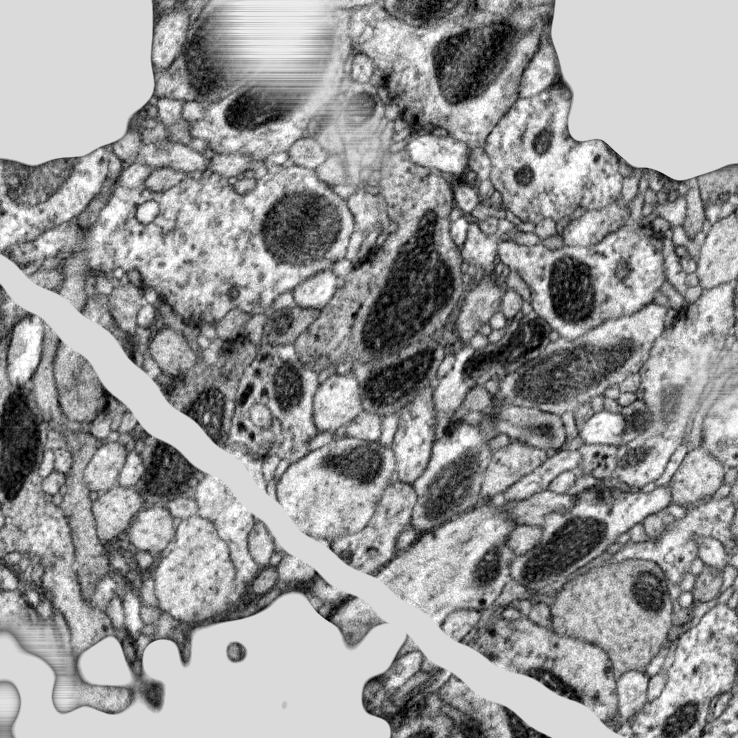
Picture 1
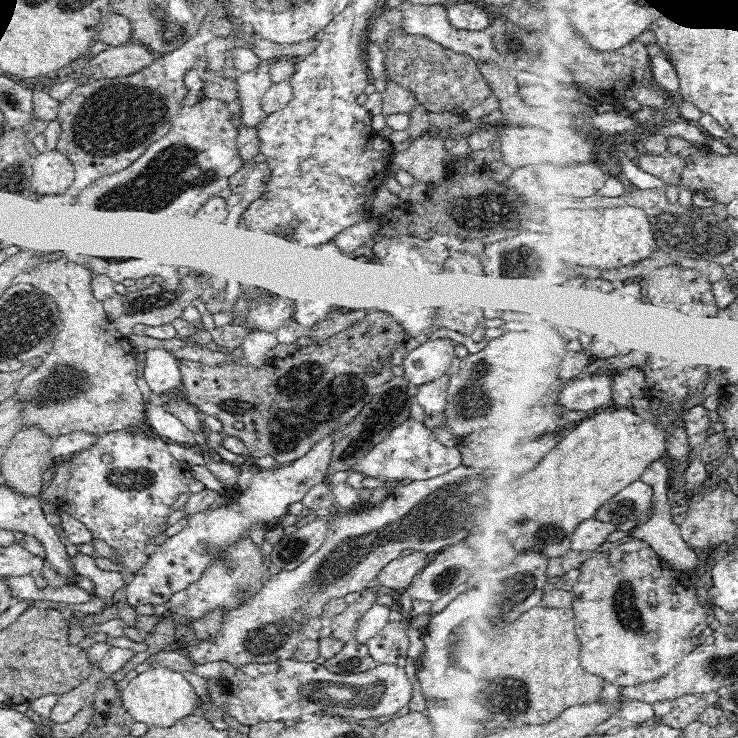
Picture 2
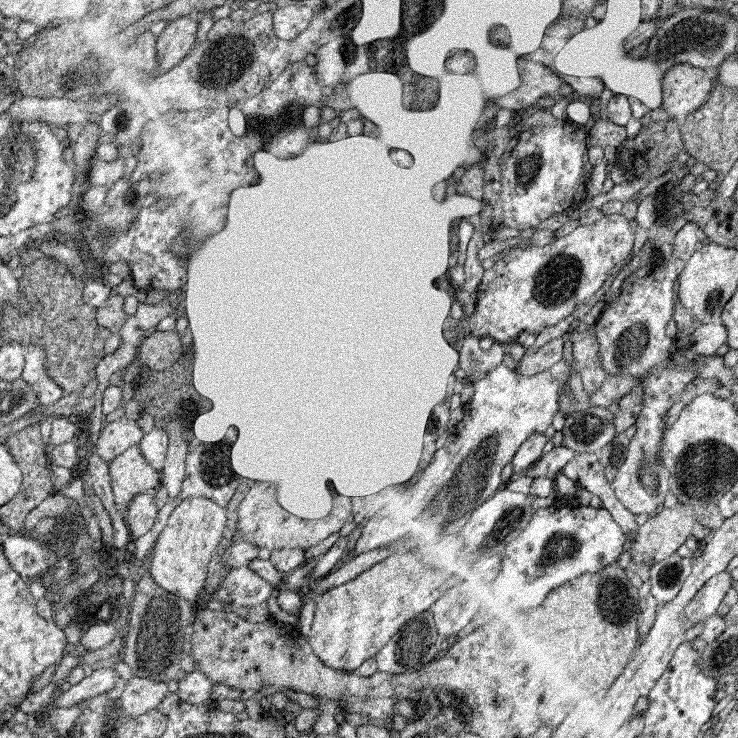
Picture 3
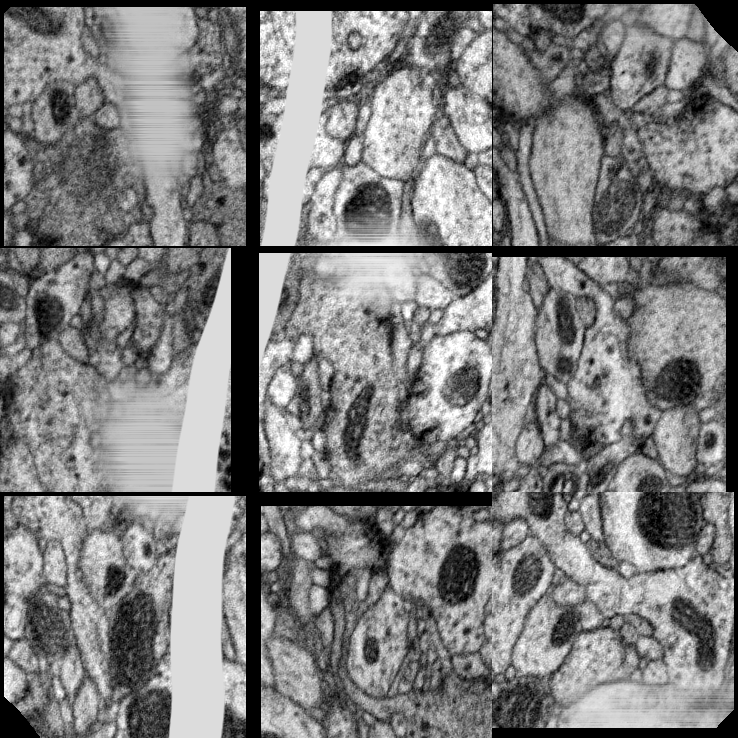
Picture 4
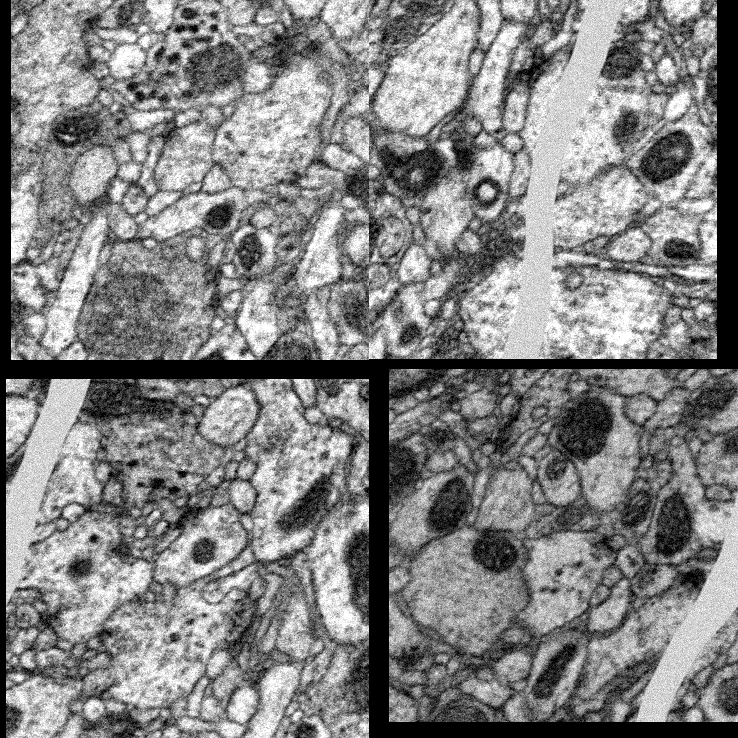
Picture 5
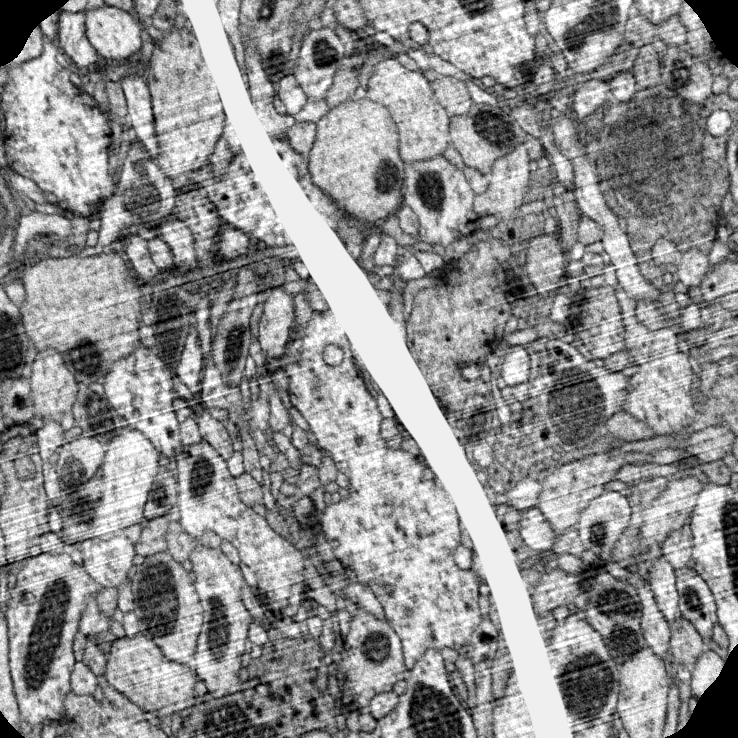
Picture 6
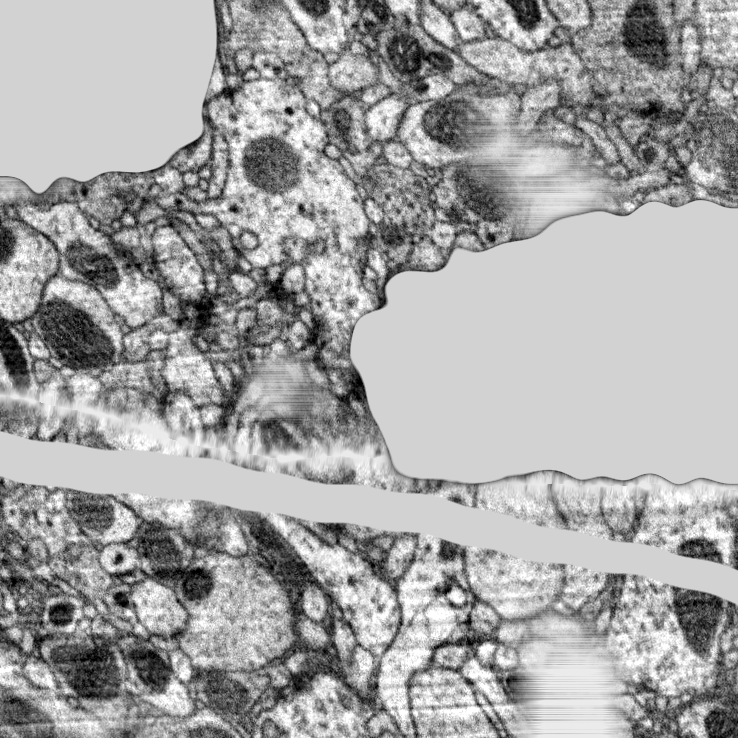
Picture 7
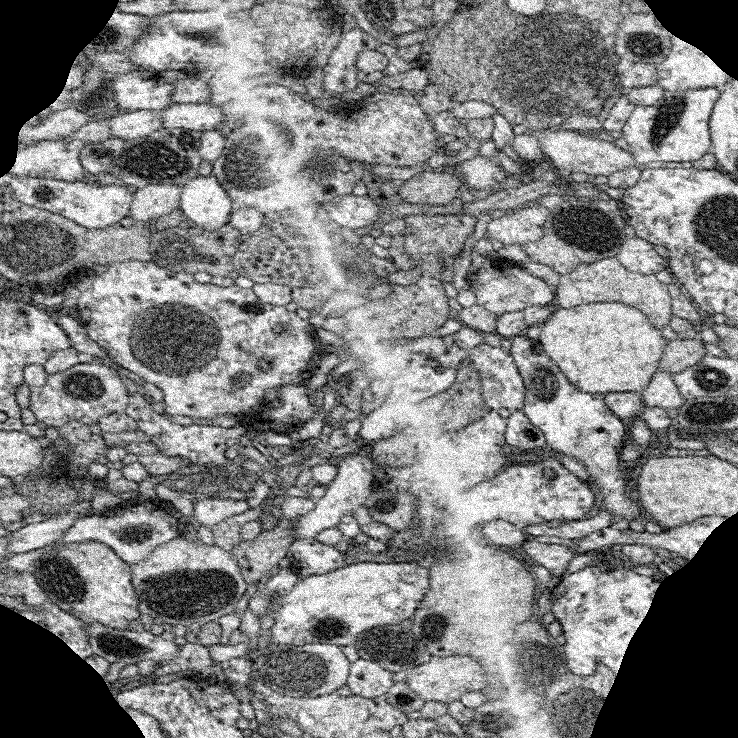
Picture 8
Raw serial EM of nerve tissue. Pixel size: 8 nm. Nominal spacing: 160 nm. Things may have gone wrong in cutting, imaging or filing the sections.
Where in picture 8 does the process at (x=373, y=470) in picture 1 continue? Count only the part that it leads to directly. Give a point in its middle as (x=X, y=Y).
(x=603, y=347)

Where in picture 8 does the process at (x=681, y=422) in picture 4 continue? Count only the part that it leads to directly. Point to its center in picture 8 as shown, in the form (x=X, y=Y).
(x=446, y=678)

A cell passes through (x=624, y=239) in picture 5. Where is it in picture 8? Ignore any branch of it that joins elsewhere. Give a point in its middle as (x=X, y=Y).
(x=636, y=255)

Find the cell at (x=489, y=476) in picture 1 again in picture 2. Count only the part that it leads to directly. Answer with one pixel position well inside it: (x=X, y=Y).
(x=399, y=573)

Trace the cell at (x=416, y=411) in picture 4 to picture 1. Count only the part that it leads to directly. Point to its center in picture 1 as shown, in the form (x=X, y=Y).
(x=412, y=443)

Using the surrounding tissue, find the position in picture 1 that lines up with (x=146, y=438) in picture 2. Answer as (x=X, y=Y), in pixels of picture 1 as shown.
(x=488, y=158)

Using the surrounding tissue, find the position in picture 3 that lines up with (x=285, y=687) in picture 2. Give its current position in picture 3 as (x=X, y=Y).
(x=669, y=390)

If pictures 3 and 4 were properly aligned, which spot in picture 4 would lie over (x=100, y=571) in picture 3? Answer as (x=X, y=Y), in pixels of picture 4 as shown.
(x=356, y=48)

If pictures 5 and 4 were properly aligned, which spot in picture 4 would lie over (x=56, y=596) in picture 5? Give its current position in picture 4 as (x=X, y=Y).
(x=462, y=533)

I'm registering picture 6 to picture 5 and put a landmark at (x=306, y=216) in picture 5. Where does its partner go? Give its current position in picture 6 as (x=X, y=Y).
(x=734, y=350)

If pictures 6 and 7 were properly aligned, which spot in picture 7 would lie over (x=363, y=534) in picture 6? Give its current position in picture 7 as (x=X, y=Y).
(x=265, y=223)

